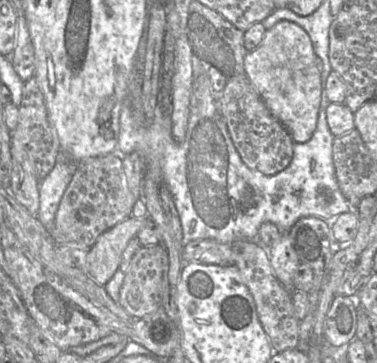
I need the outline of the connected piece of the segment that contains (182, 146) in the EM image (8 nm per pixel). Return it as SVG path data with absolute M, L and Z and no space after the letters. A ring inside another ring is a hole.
M212 87L205 90L205 96L199 103L190 106L188 127L183 142L178 143L174 140L171 117L169 112L163 112L164 137L143 138L140 140L140 147L134 150L143 159L146 177L157 184L165 184L171 192L180 216L184 244L196 239L214 239L221 243L233 243L240 239L257 240L259 227L264 222L274 223L281 233L288 233L302 217L319 217L331 225L331 221L342 213L357 213L357 207L353 207L342 194L335 175L332 153L334 136L329 129L326 116L329 104L324 87L321 91L316 129L311 139L305 143L294 142L291 162L275 175L265 175L252 170L243 162L219 109L219 96L213 92Z

